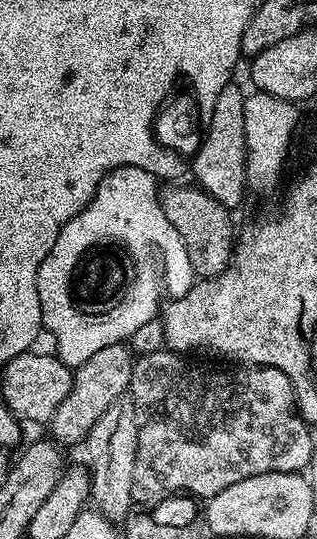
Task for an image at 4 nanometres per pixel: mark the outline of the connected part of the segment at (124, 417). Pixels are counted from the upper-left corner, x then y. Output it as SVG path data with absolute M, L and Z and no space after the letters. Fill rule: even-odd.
M123 398L112 402L104 414L100 414L96 426L86 436L84 449L90 474L90 494L97 511L103 512L109 520L122 522L131 515L132 473L136 470L136 450L138 449L138 423L134 402ZM90 463L90 464L89 464ZM131 508L131 509L130 509Z

